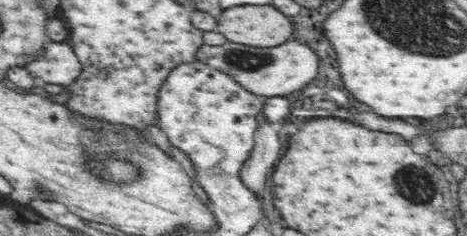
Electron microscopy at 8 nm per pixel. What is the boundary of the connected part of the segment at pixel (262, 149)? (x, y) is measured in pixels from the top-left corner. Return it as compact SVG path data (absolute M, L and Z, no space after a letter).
M267 119L258 122L254 140L254 152L251 152L249 158L245 160L240 177L245 186L261 199L261 194L265 192L267 174L281 156L281 140L279 132L275 130L275 124L267 122Z

